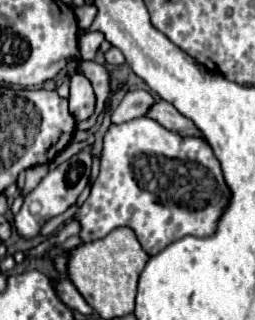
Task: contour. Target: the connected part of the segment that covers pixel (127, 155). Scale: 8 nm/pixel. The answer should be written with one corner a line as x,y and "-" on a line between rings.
139,117
127,123
111,123
107,135
103,137
101,151
101,171
91,189
89,199
79,209
77,219
81,221
81,237
83,241
93,241
105,237
109,231
117,227
131,227
137,233
137,239
147,255
157,255
161,249
171,245
173,241
195,235
207,237
215,233
217,221
225,209
225,201
229,201
229,189
225,189
225,181
221,177
219,161
213,157
213,151
203,139
181,137
155,119

